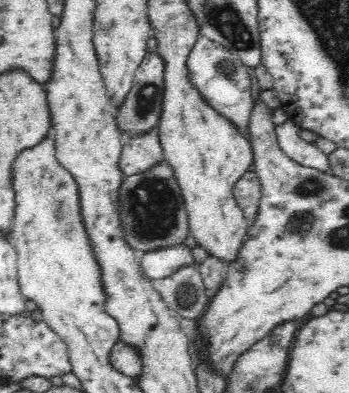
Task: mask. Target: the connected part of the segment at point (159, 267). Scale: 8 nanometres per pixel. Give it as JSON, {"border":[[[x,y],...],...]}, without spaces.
{"border":[[[183,242],[140,254],[139,261],[143,274],[148,279],[163,279],[184,265],[196,267],[198,260],[195,260],[191,250],[191,242]]]}

